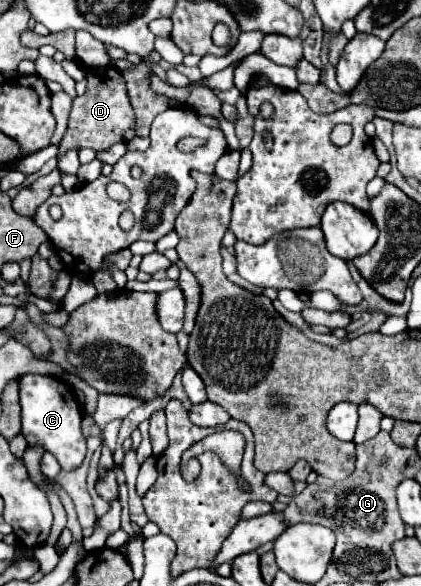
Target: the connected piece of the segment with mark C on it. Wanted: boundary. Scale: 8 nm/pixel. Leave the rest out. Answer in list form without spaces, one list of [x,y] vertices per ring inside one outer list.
[[[25,374],[19,378],[19,404],[21,404],[21,436],[27,444],[49,450],[63,470],[77,468],[85,458],[85,436],[81,432],[83,410],[75,390],[61,378],[43,374]]]

